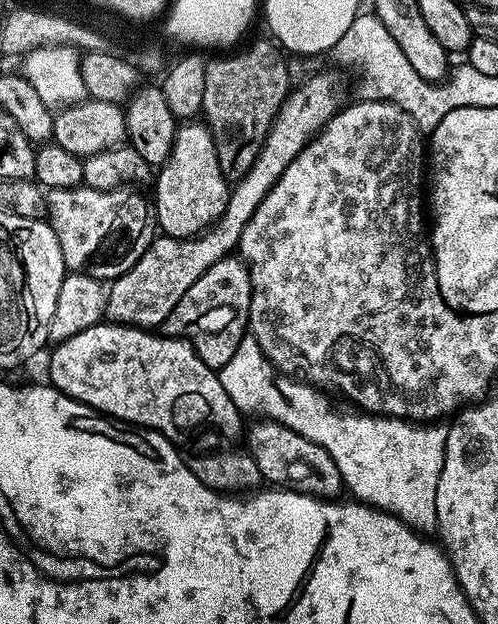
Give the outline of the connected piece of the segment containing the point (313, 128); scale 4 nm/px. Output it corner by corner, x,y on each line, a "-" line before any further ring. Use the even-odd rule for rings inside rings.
320,71
310,76
305,83
297,87
295,84
278,109
256,160
229,190
226,209
209,227
191,239
153,239
146,253
138,257
136,264
125,275
111,280
108,300
104,306
105,316
113,323
127,323
130,327
159,328
166,317
170,317
174,305
182,301
186,289
190,289
190,285
194,285
194,281
198,281
198,277
202,277
210,265
231,256
239,248
242,229
246,229
250,217
254,217
266,193
275,185
286,165
290,165
290,161
302,153
305,145
339,113
345,102
343,99
344,83
332,71

